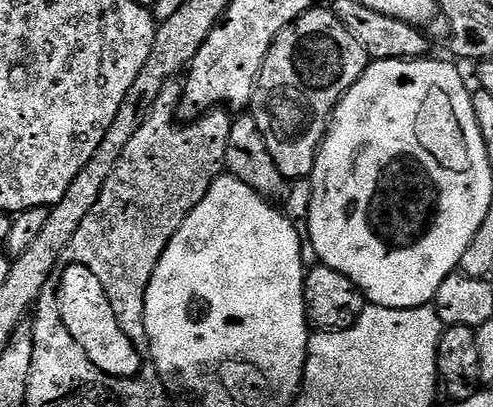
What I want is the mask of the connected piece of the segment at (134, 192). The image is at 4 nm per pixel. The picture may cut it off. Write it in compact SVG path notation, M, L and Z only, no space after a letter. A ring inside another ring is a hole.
M176 81L167 82L163 92L159 92L159 100L155 100L153 110L147 120L131 136L131 144L123 148L123 156L119 156L119 164L115 164L115 172L107 176L107 184L103 184L103 192L99 192L99 200L95 200L95 208L83 216L83 224L79 224L79 232L71 236L71 244L61 254L61 262L65 266L82 265L95 274L96 279L106 289L107 299L118 317L120 328L133 342L135 349L145 352L149 349L149 337L145 327L145 297L151 284L151 276L167 248L167 244L179 232L183 220L207 196L211 184L222 177L227 156L227 136L231 136L233 118L225 108L214 108L200 116L194 117L186 126L180 126L173 119L173 110L178 109L182 87Z

